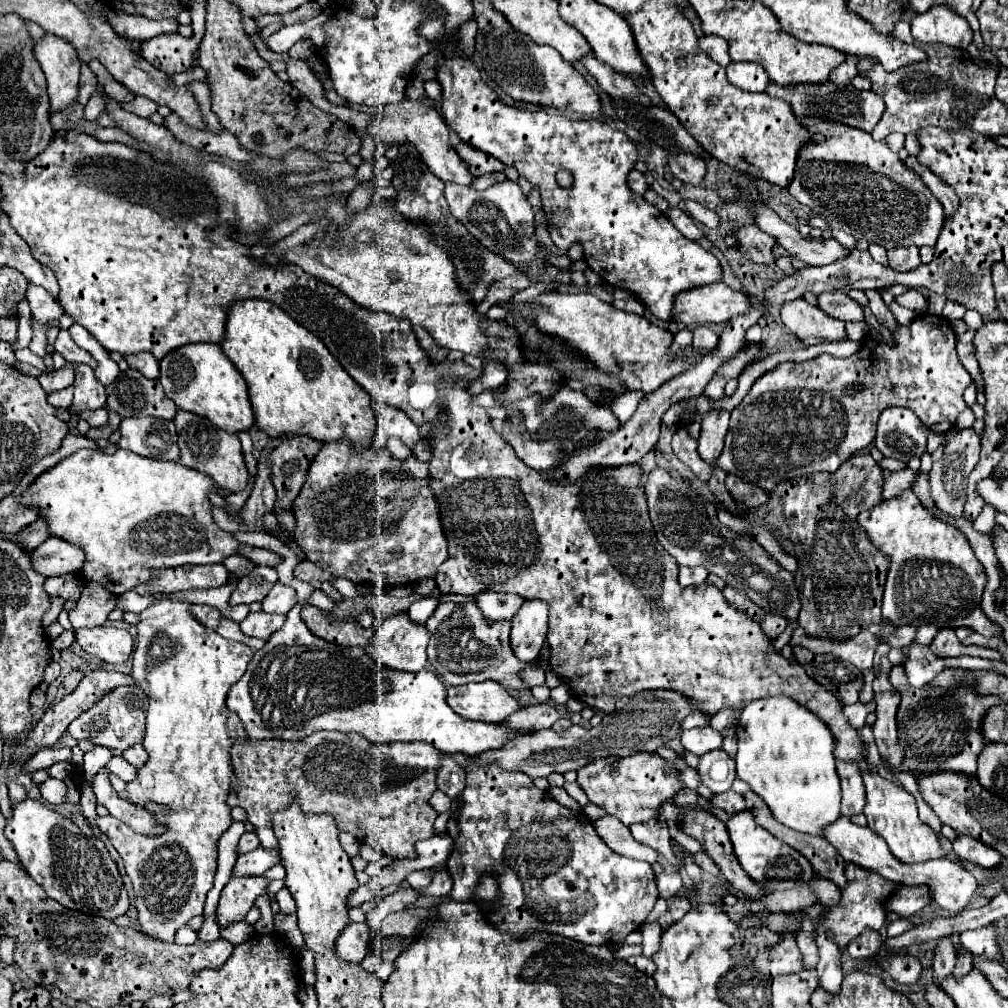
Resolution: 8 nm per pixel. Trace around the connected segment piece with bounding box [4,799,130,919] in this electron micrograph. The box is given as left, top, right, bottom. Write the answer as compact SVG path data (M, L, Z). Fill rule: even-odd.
M24 799L12 805L12 817L6 821L4 835L18 853L24 869L28 869L28 875L40 883L50 899L56 899L68 909L106 919L116 919L128 911L130 899L106 845L98 837L86 837L68 817L42 801Z

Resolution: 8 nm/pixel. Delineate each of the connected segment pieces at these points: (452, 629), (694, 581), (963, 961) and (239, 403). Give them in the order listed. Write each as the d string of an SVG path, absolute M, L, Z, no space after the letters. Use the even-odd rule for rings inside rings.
M444 601L426 621L426 627L430 631L428 661L448 687L494 679L500 685L506 681L504 687L524 689L518 677L524 663L514 657L508 641L510 621L488 621L472 601Z
M680 567L680 585L682 587L698 587L706 581L708 571L704 567Z
M956 945L956 969L954 969L954 973L956 975L964 975L964 973L968 973L972 969L972 953L968 953L966 949L964 949L964 945Z
M188 343L170 351L160 361L160 383L178 409L206 417L228 433L246 431L254 423L246 381L218 343Z

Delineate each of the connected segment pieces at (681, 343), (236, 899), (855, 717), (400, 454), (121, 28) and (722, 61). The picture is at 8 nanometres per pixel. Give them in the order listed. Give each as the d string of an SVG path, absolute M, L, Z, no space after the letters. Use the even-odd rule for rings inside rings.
M684 329L684 331L678 331L674 335L674 343L672 343L672 355L680 353L682 347L688 347L692 343L692 331L690 329Z
M232 877L220 893L220 903L216 909L216 921L220 927L242 921L248 909L254 905L256 897L264 895L268 887L266 877Z
M874 701L868 703L868 705L854 703L854 705L846 705L846 707L844 707L844 717L846 717L848 723L852 725L852 729L858 731L860 727L864 727L864 719L866 719L866 715L868 715L870 711L874 711Z
M390 437L390 439L388 439L388 449L390 449L390 453L392 453L396 459L400 459L400 461L404 461L406 457L410 457L410 453L412 453L412 449L406 447L406 445L402 443L402 439L398 439L398 437Z
M114 11L108 13L108 23L112 25L112 29L126 37L126 39L152 39L156 35L162 35L162 33L176 33L180 23L176 19L160 19L160 21L152 21L152 19L146 19L142 15L126 15L126 13L120 13L120 11Z
M706 35L700 39L700 49L708 53L720 67L728 67L732 59L728 57L728 41L716 37L716 35Z

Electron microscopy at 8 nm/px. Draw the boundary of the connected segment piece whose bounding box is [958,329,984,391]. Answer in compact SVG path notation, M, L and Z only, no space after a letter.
M970 329L970 331L966 331L964 335L958 337L958 355L960 355L960 361L966 365L968 373L972 375L972 379L976 383L976 389L984 391L984 379L982 379L978 359L976 359L976 349L974 349L974 343L972 343L974 335L976 335L976 331Z

